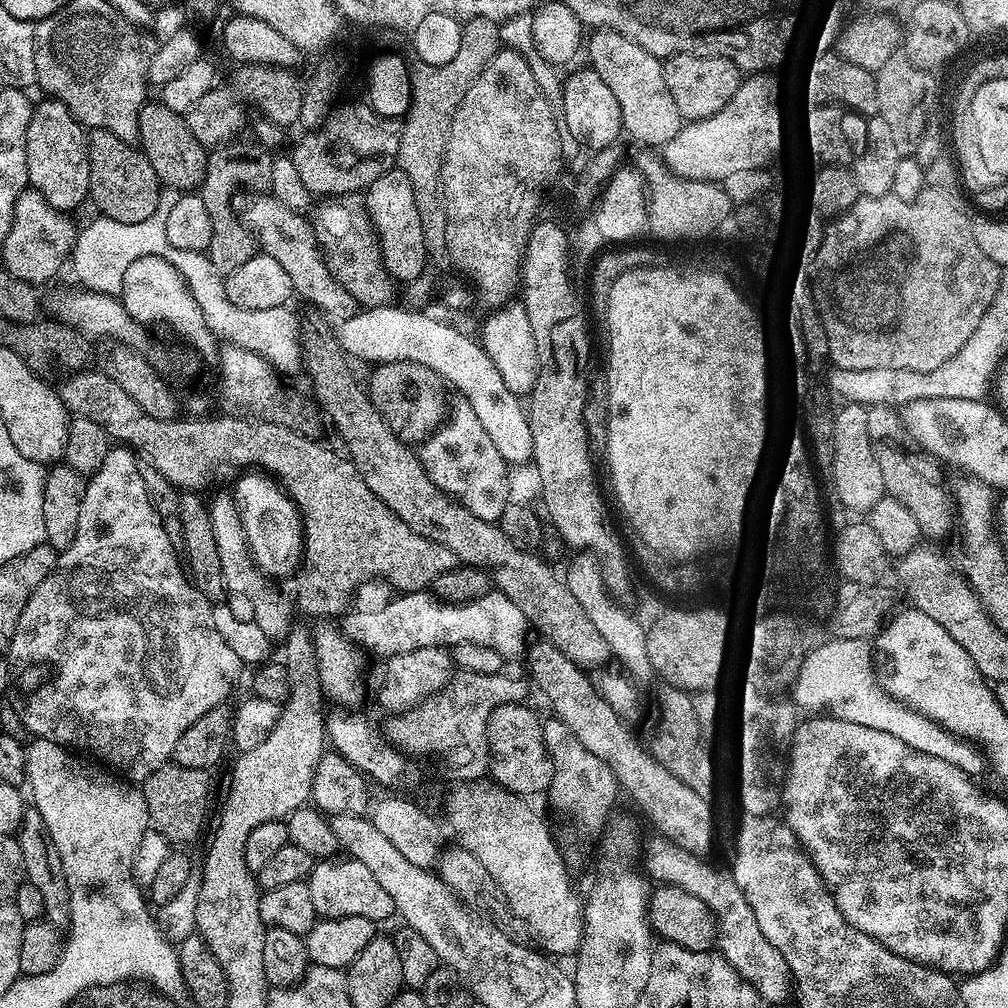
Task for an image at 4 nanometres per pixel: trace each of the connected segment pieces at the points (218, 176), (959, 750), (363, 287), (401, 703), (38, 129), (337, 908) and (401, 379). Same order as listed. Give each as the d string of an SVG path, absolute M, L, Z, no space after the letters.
M235 142L223 143L220 147L213 147L207 153L208 165L205 168L204 180L198 187L198 194L202 202L206 202L206 211L210 213L210 246L207 250L207 258L218 270L220 275L226 277L231 272L238 270L240 266L245 266L252 256L258 252L258 245L251 232L248 231L243 219L232 209L232 191L235 188L253 188L251 191L256 194L267 193L270 189L270 170L272 169L273 153L267 152L264 148L259 148L256 144L234 144Z
M828 638L825 644L819 644L817 643L805 655L804 661L798 665L798 671L794 676L796 685L793 686L790 696L799 709L804 711L805 708L808 711L805 713L808 714L827 714L837 716L838 719L846 722L858 722L858 726L870 726L870 730L883 730L885 734L899 738L900 741L906 742L906 746L922 754L928 754L930 758L941 759L942 762L948 762L950 766L957 767L968 776L980 778L984 772L984 760L986 764L985 753L983 751L980 753L978 750L980 748L973 741L957 735L949 728L944 728L937 720L932 720L931 717L892 695L882 683L881 673L880 676L876 673L876 660L872 657L871 643L868 640Z
M355 192L345 196L326 196L311 205L311 212L310 225L316 247L334 282L346 290L361 309L392 304L398 284L384 265L381 240L372 224L365 197Z
M423 648L422 650L410 650L406 654L398 654L397 656L389 656L381 659L380 664L376 664L372 668L372 673L367 673L366 684L369 689L371 687L376 691L376 700L385 708L385 713L401 714L410 712L426 700L431 700L436 693L441 692L447 687L449 681L454 675L454 665L452 663L452 653L448 648Z
M44 98L41 104L37 103L32 109L32 121L28 127L28 181L31 187L40 192L42 198L46 198L46 202L50 202L50 206L59 212L71 213L72 208L89 199L90 164L88 132L75 114L61 100Z
M329 858L313 863L312 872L306 883L310 886L310 895L314 901L314 910L317 917L329 920L330 918L370 918L373 922L393 919L396 916L396 907L390 894L382 890L378 878L362 866L362 862L351 858Z
M395 360L375 365L366 379L366 391L372 399L372 405L382 414L386 426L394 430L394 434L405 444L412 446L423 441L431 433L446 414L446 404L440 397L442 381L426 366L418 362Z

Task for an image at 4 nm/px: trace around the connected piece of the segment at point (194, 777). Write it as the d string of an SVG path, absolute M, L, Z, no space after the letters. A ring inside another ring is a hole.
M175 762L162 765L150 778L142 781L151 827L176 846L188 846L200 836L208 820L208 803L212 800L212 775L209 769L194 770Z

